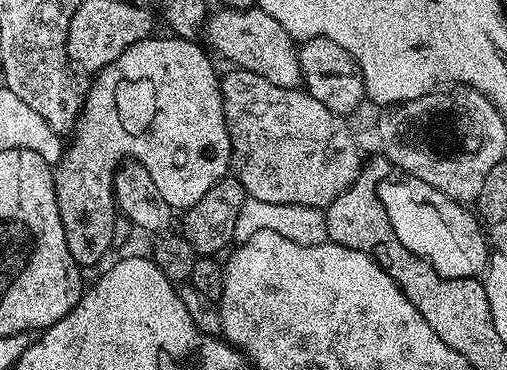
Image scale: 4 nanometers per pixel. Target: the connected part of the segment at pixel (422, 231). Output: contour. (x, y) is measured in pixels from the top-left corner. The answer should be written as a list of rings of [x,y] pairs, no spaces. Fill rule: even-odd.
[[[395,174],[384,177],[377,187],[377,193],[399,242],[409,253],[429,263],[445,280],[474,279],[484,273],[490,256],[481,256],[481,264],[477,264],[473,256],[461,256],[461,248],[457,248],[457,240],[451,239],[453,224],[445,224],[445,216],[437,212],[437,204],[429,204],[429,200],[421,200],[421,196],[417,196],[417,192],[409,188],[409,176]]]

